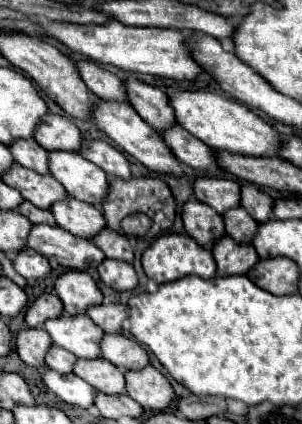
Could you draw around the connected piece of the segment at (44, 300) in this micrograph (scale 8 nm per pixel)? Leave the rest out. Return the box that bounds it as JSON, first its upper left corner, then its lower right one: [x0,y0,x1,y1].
[25,293,63,327]

